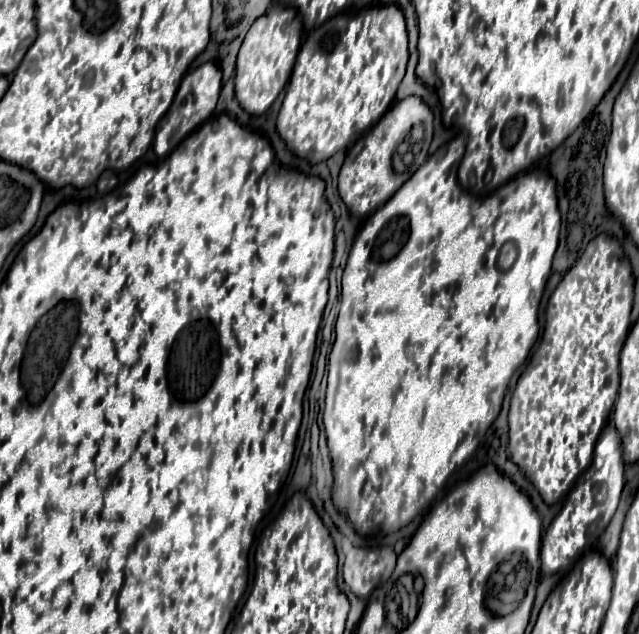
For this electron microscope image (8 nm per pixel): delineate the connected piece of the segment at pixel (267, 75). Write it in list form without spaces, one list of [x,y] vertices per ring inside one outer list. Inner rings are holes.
[[[272,6],[248,30],[236,64],[236,100],[252,114],[262,116],[286,86],[302,40],[302,20],[290,6]]]

